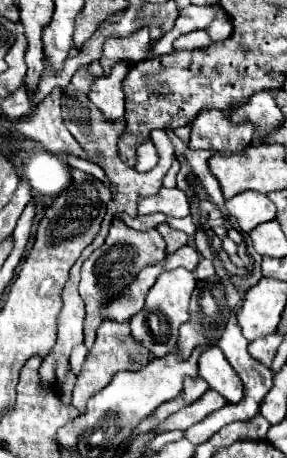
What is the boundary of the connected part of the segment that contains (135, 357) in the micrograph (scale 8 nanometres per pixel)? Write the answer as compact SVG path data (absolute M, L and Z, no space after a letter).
M103 320L101 326L97 328L95 344L89 350L89 354L83 362L83 368L77 376L77 382L75 382L75 388L73 388L73 406L83 414L87 400L93 394L97 394L99 390L103 390L117 372L121 372L121 370L139 370L147 362L149 362L149 350L145 350L145 346L141 346L141 342L137 342L133 338L127 322L119 324L119 322L113 322L113 320Z

